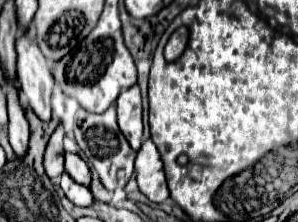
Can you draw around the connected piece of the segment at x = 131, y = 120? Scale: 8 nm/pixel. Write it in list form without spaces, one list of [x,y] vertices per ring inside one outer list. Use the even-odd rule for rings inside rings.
[[[132,85],[122,91],[116,101],[118,125],[132,149],[140,149],[142,144],[142,97],[140,87]]]

